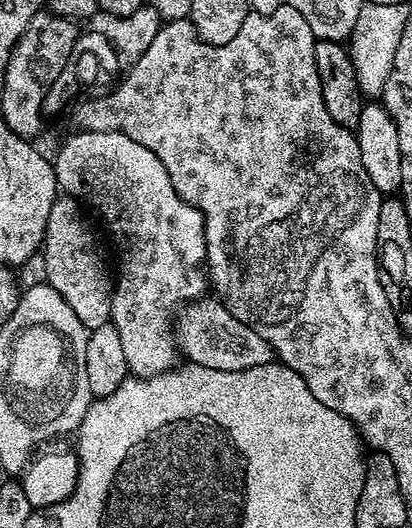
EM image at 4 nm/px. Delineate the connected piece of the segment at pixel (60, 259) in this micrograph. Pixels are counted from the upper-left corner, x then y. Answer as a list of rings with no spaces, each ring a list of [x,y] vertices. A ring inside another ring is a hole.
[[[64,194],[58,195],[56,202],[51,206],[51,214],[47,214],[47,230],[45,231],[45,243],[43,253],[47,260],[47,278],[49,285],[57,291],[75,310],[75,318],[83,322],[86,330],[92,330],[110,323],[111,306],[113,305],[113,289],[115,287],[115,276],[105,265],[105,256],[101,253],[101,248],[97,245],[97,236],[93,233],[93,228],[81,217],[82,205],[72,196]]]

